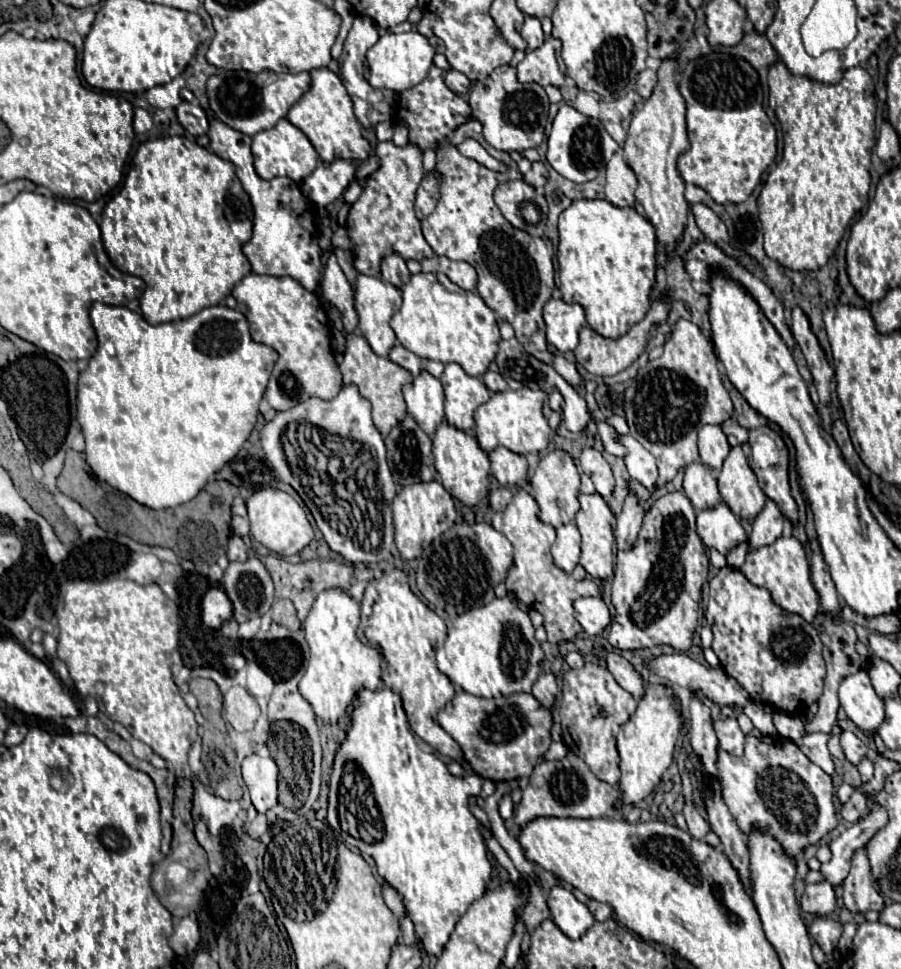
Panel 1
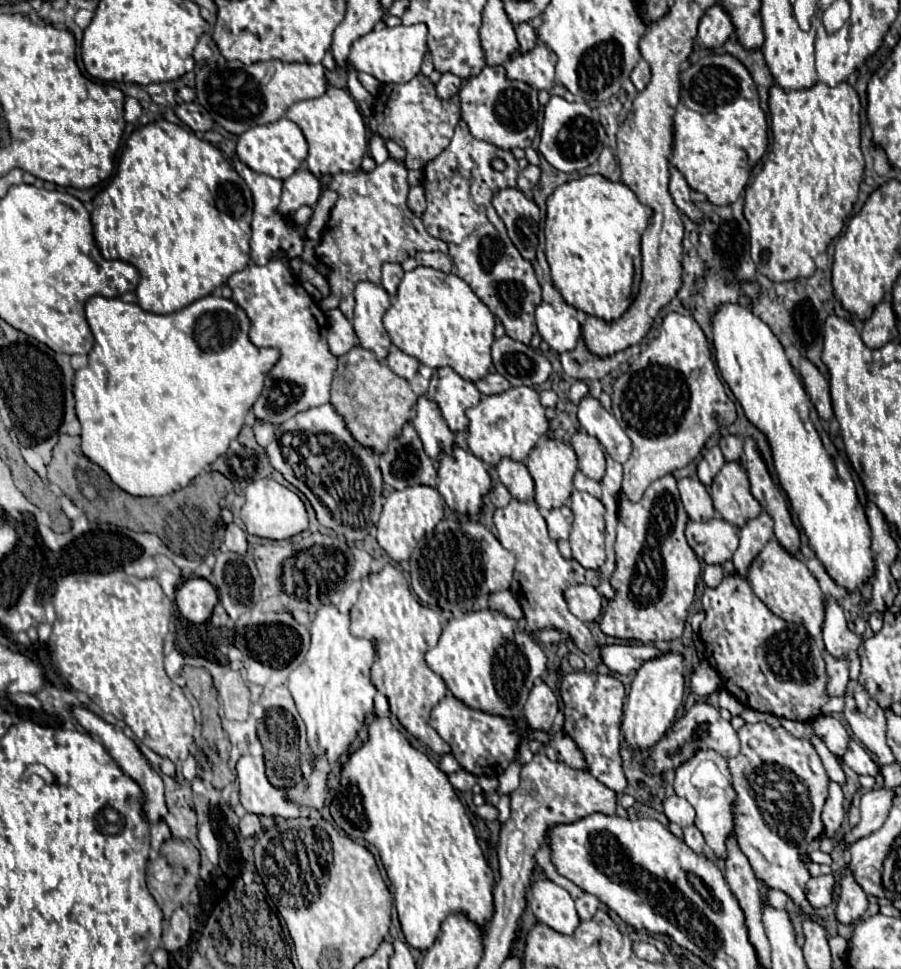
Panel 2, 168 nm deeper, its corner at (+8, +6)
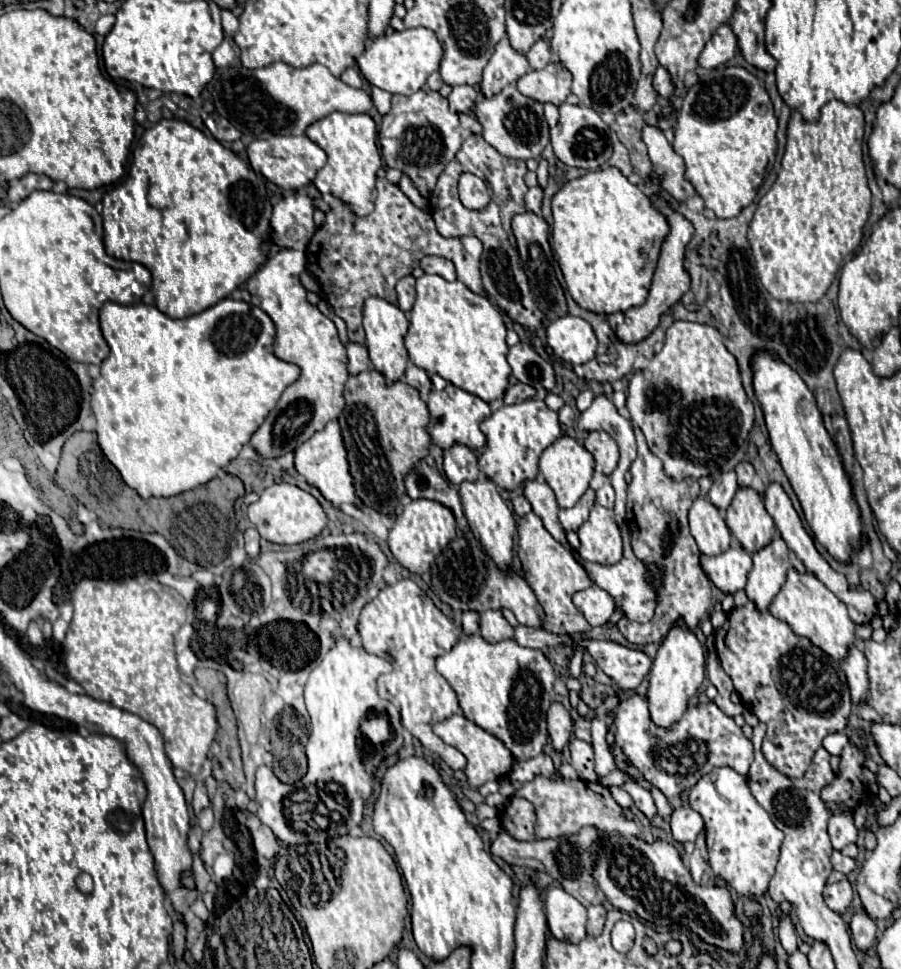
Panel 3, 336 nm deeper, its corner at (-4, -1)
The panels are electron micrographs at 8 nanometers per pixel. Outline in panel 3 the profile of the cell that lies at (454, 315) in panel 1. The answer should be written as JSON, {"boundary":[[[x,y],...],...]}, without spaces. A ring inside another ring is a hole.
{"boundary":[[[441,276],[417,278],[417,298],[405,336],[409,358],[427,374],[439,374],[453,386],[479,396],[485,402],[503,398],[509,386],[505,324],[497,306],[485,296],[473,294],[463,282],[447,282]]]}

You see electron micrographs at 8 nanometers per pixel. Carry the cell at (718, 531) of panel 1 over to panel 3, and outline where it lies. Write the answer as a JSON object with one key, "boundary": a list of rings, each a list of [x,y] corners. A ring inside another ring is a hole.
{"boundary":[[[737,544],[719,556],[701,556],[701,566],[709,580],[723,592],[735,594],[745,588],[747,574],[753,568],[751,556]]]}

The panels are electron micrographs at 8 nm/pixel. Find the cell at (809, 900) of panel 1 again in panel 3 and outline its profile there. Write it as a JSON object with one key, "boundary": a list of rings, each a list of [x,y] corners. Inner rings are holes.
{"boundary":[[[841,880],[825,886],[825,902],[833,912],[843,914],[849,908],[851,900],[853,900],[853,888],[849,880]]]}

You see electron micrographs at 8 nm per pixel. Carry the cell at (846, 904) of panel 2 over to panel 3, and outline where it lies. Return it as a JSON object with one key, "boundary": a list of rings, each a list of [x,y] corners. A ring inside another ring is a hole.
{"boundary":[[[857,912],[853,918],[851,918],[851,938],[855,942],[855,946],[861,950],[861,952],[867,952],[873,944],[875,944],[875,938],[877,938],[877,926],[875,922],[867,916],[867,912]]]}

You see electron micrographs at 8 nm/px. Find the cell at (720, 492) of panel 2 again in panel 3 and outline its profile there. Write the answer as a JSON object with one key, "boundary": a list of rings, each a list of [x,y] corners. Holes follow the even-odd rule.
{"boundary":[[[753,488],[737,490],[731,506],[725,510],[725,524],[749,554],[765,548],[777,534],[773,518],[769,518],[761,496]]]}

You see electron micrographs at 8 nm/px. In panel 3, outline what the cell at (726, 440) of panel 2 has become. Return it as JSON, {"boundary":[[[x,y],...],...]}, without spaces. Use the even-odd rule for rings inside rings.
{"boundary":[[[741,462],[741,464],[737,464],[735,472],[737,472],[739,486],[749,486],[751,480],[753,480],[753,476],[755,476],[755,470],[753,470],[753,466],[751,466],[749,462]]]}

